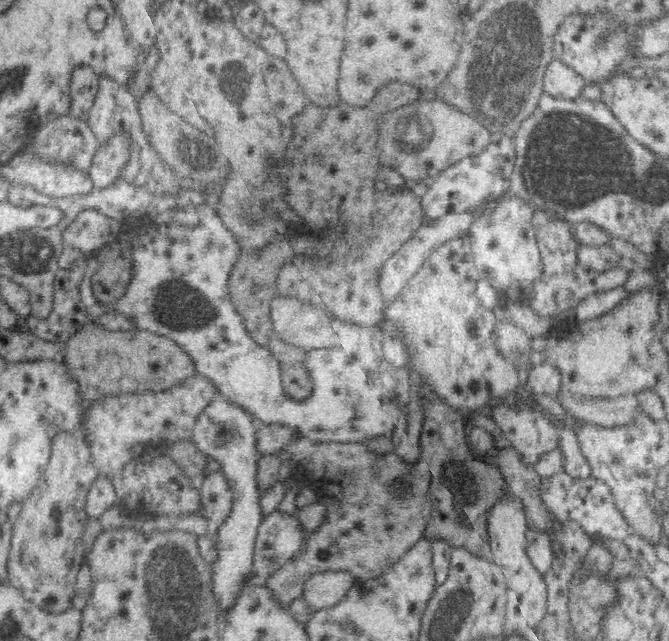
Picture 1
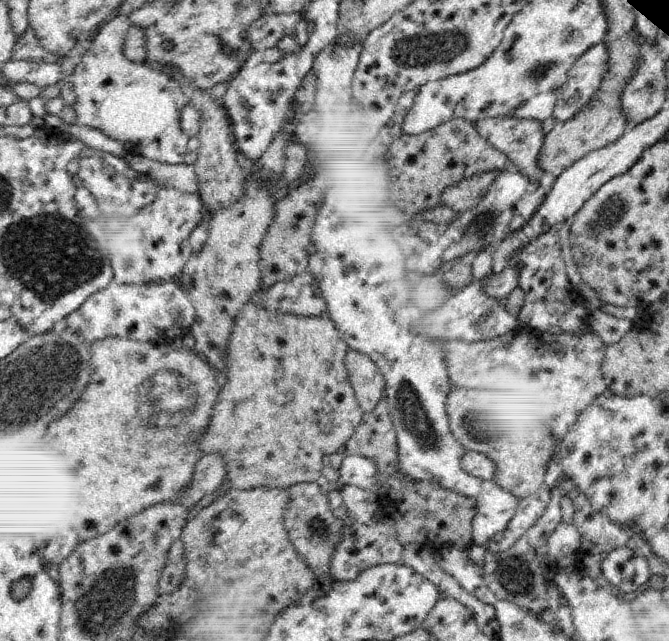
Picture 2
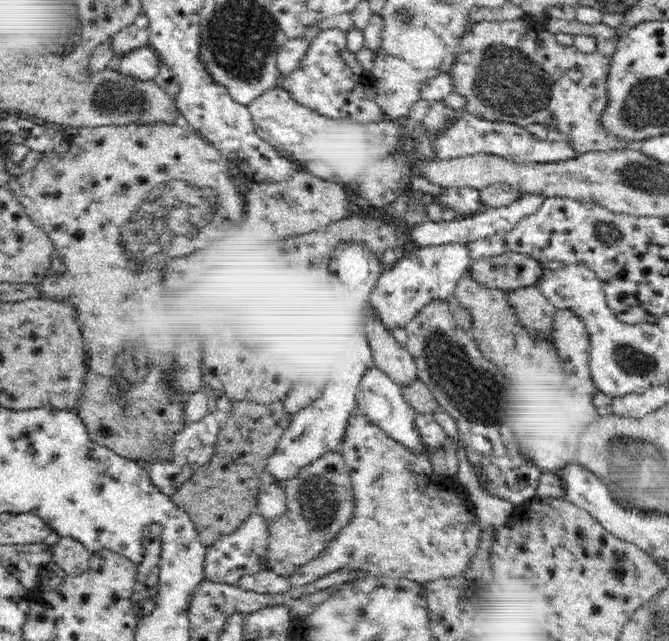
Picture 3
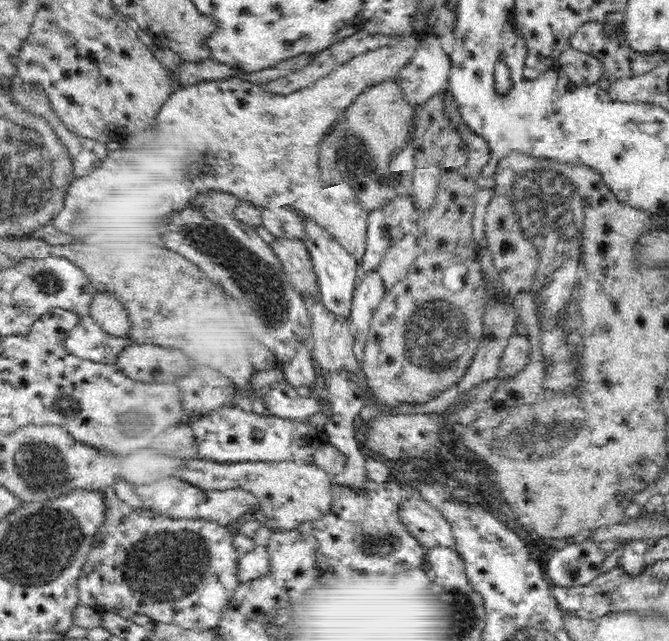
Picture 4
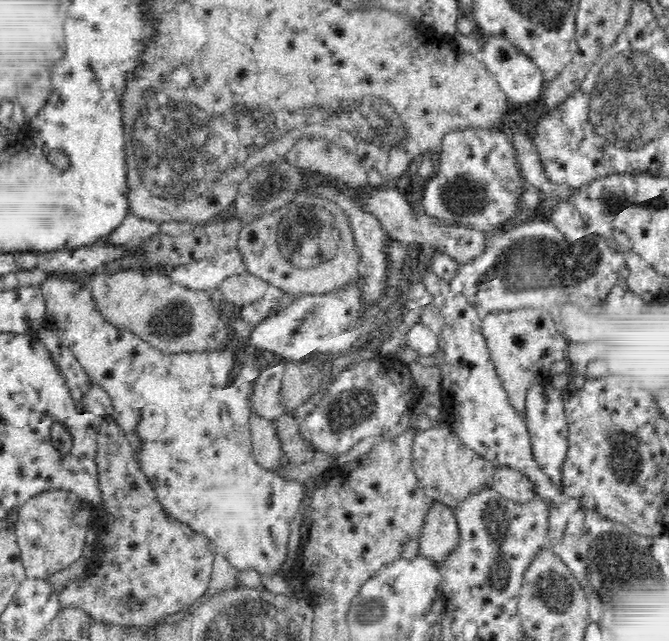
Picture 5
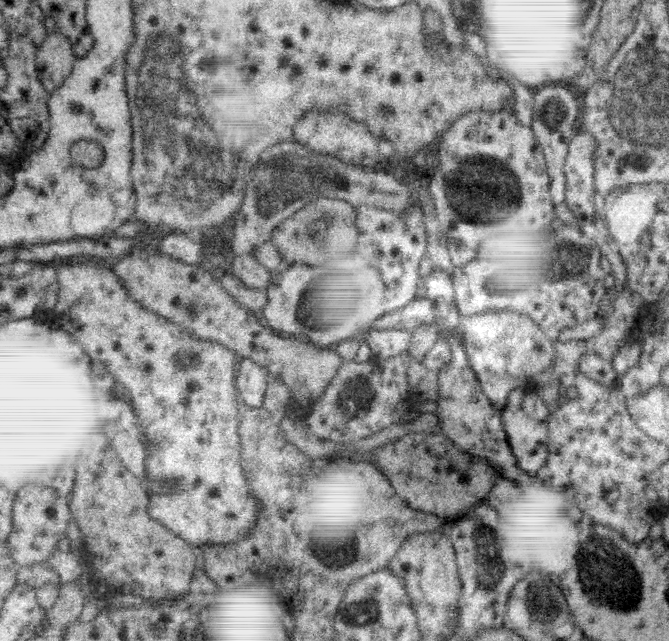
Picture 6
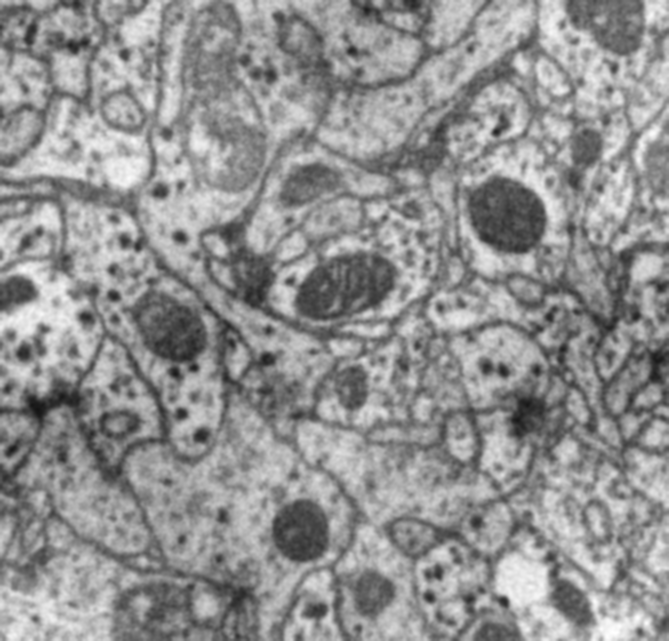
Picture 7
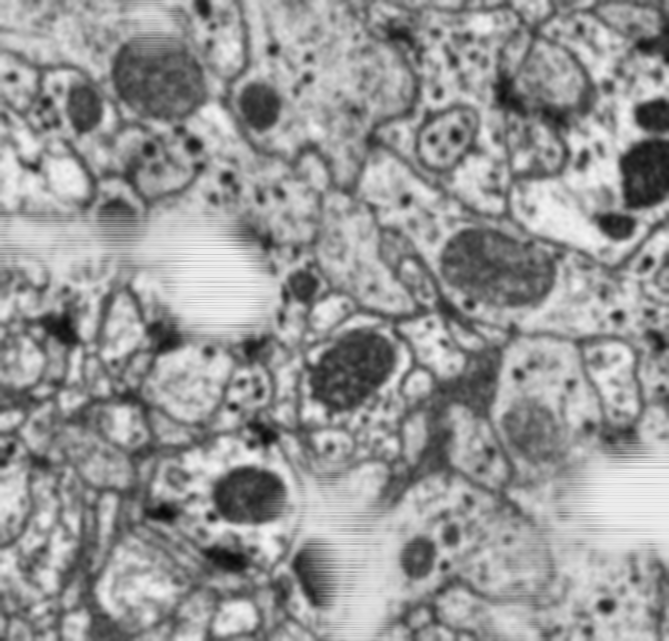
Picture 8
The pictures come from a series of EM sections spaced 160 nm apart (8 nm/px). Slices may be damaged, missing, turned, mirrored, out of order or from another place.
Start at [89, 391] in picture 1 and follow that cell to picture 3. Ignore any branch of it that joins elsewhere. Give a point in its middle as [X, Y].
[319, 504]

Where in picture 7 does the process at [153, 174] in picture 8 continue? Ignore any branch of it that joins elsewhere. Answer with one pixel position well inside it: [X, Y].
[416, 537]

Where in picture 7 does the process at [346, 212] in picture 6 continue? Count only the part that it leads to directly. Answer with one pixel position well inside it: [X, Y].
[340, 213]

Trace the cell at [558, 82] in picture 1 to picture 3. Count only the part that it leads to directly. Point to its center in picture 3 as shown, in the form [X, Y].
[142, 64]

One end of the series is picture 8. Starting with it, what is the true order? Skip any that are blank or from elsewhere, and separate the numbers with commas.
8, 7, 6, 5, 4, 3, 2, 1

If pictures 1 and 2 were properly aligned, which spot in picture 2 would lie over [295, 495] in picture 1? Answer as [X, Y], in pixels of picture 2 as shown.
[475, 227]

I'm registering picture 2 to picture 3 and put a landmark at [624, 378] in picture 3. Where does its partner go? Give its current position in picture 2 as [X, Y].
[539, 93]

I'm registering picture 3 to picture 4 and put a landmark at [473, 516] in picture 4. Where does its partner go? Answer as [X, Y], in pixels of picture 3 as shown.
[224, 127]

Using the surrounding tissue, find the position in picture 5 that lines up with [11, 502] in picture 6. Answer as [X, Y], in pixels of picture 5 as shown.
[26, 502]

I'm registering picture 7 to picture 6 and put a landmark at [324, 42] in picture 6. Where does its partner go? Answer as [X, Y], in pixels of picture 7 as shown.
[373, 63]

